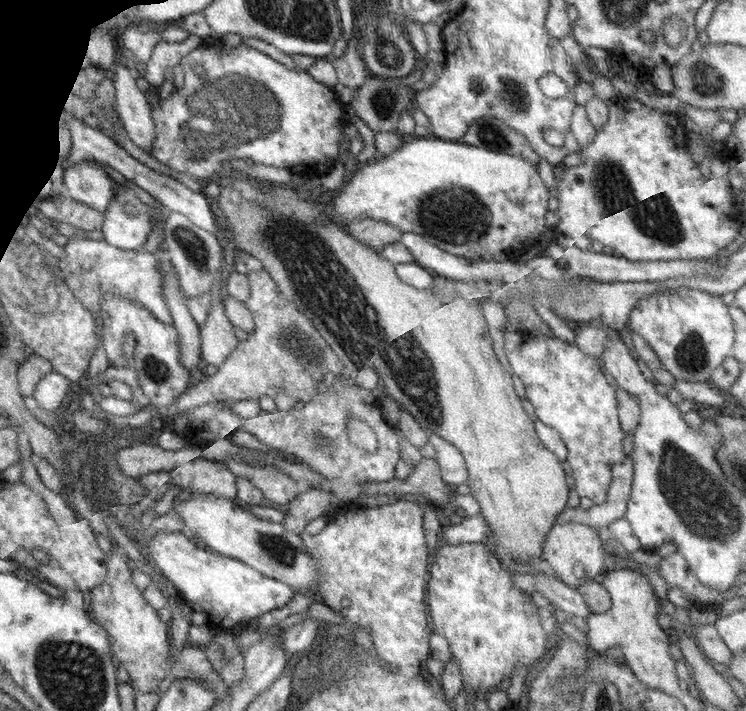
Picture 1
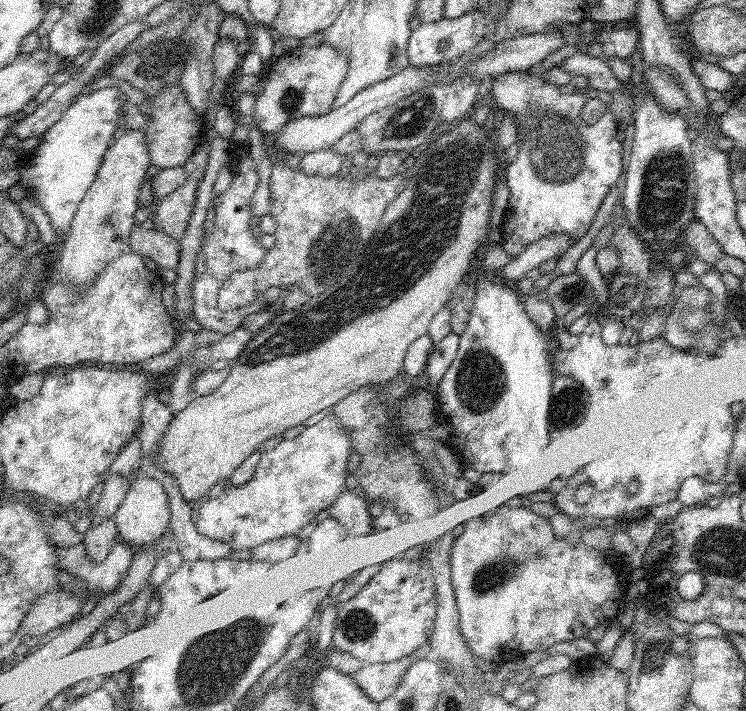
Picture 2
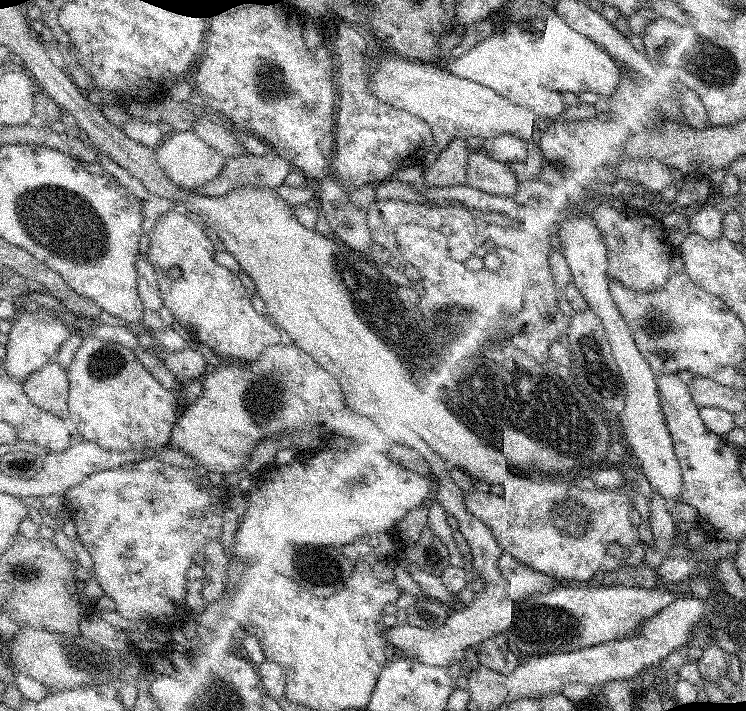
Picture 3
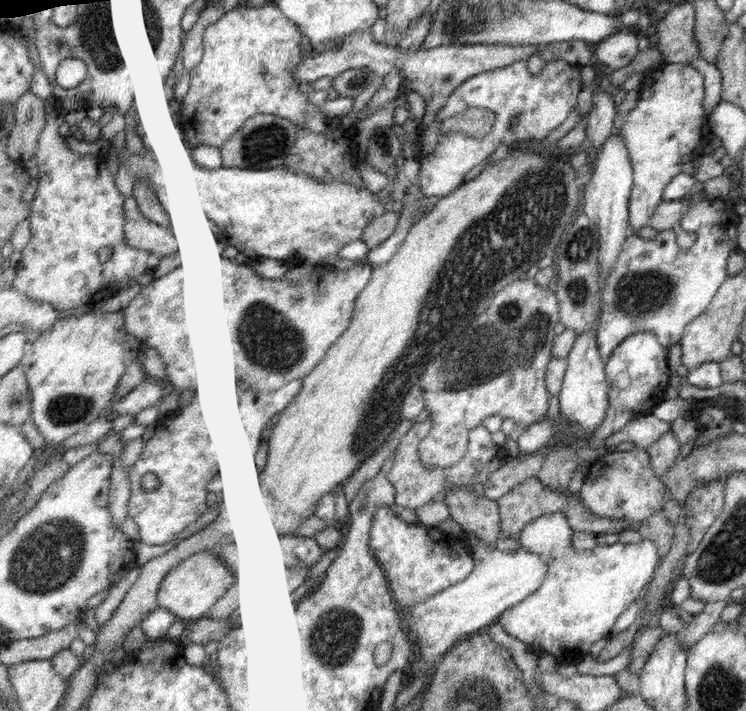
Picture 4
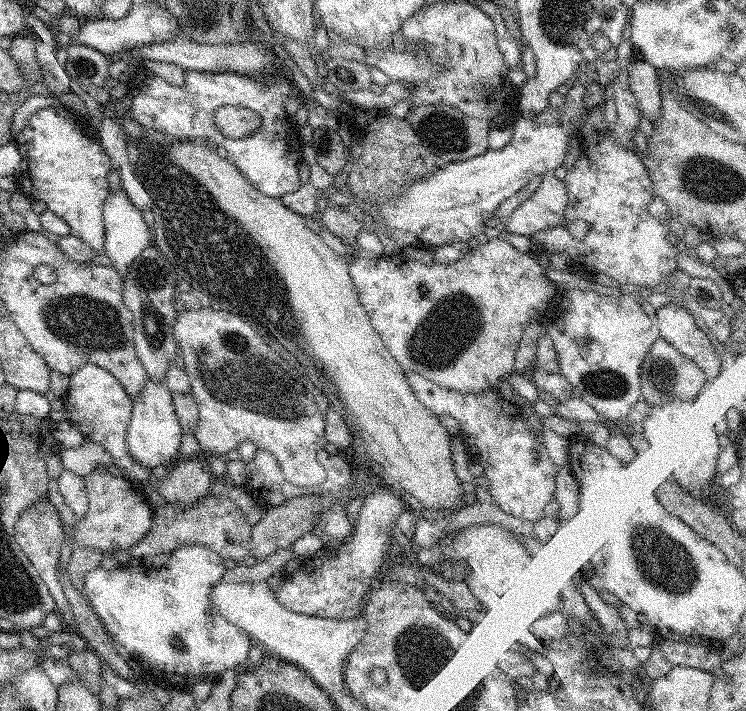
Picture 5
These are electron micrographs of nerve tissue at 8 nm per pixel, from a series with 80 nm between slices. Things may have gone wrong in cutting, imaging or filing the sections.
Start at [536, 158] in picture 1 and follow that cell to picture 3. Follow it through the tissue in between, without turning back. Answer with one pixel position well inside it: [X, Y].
[320, 570]

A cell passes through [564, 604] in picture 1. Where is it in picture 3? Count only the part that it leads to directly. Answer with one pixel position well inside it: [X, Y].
[225, 142]

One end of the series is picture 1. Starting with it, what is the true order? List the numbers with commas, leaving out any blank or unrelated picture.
1, 2, 3, 4, 5

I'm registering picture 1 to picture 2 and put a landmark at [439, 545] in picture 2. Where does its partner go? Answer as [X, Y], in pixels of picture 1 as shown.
[620, 269]

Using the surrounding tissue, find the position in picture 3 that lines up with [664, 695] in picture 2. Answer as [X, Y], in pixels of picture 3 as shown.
[57, 671]

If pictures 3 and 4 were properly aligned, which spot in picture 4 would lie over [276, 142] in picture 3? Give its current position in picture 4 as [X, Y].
[326, 580]

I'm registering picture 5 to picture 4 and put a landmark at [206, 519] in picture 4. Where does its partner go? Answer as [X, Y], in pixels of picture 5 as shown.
[484, 502]

